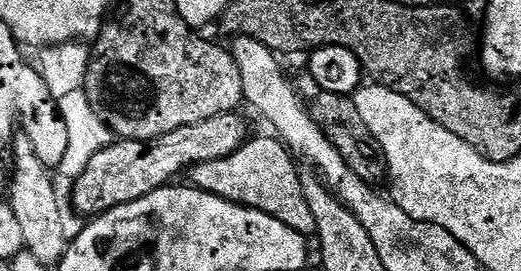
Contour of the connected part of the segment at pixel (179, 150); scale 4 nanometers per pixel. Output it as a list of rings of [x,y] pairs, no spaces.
[[[241,111],[216,114],[216,118],[204,118],[204,122],[192,122],[192,126],[180,126],[172,134],[164,134],[155,140],[119,139],[100,150],[87,169],[73,181],[72,207],[75,213],[86,218],[102,216],[116,206],[136,202],[158,188],[165,188],[173,176],[185,173],[195,164],[228,158],[240,150],[248,139],[246,120]]]

